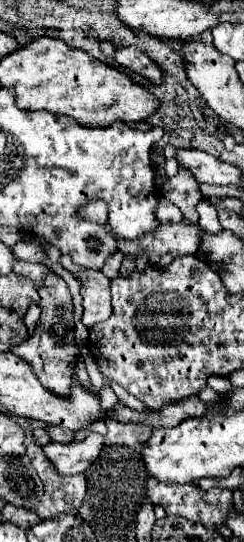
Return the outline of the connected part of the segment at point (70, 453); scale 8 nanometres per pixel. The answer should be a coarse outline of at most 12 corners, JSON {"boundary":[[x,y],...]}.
{"boundary":[[92,432],[82,442],[46,444],[46,458],[58,474],[88,470],[104,446]]}

